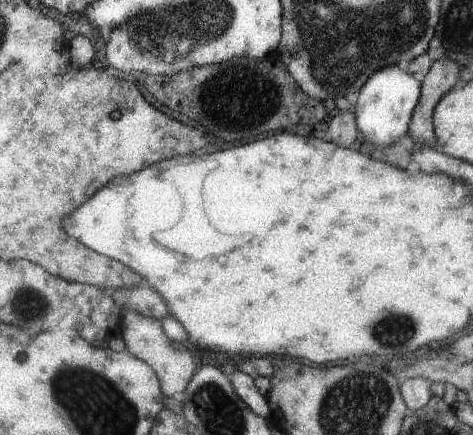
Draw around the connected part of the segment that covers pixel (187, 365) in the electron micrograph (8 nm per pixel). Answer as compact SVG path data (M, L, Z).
M133 308L123 309L124 332L122 337L125 340L125 348L128 353L136 358L149 363L161 381L161 389L165 396L178 397L189 386L189 382L194 376L196 362L190 350L186 348L186 343L179 343L170 339L165 333L161 319L155 319L140 314Z

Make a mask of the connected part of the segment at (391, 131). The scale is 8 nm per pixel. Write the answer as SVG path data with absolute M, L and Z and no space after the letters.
M394 63L385 66L384 69L378 69L359 90L356 100L355 119L359 131L364 134L365 141L372 142L376 146L396 143L396 140L408 130L410 116L420 100L420 82L406 70L406 66Z

